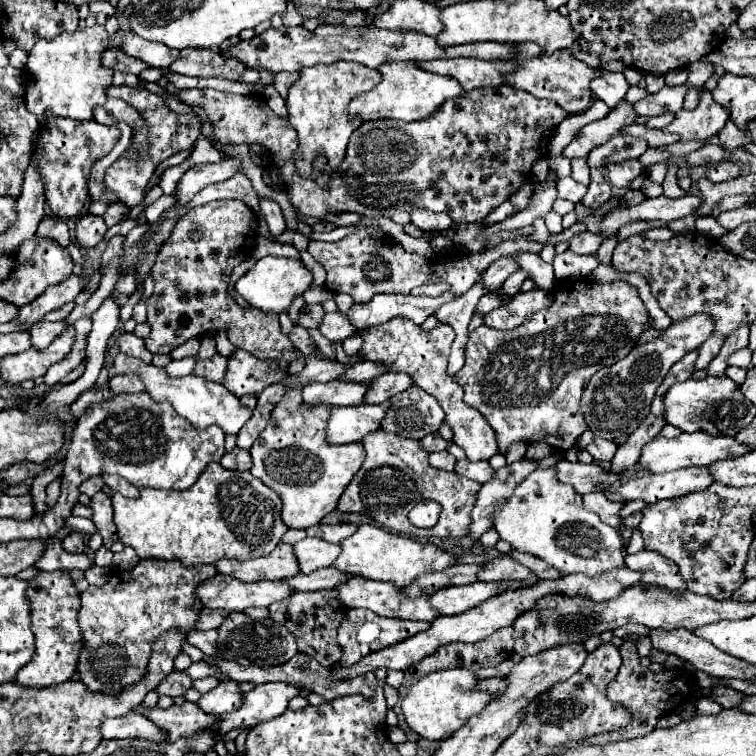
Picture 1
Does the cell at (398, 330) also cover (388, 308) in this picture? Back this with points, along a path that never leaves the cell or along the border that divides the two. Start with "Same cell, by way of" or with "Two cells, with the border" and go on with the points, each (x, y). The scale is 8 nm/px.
Two cells, with the border (364, 329), (385, 324), (397, 317), (403, 318), (405, 321), (412, 321), (413, 325), (421, 326)

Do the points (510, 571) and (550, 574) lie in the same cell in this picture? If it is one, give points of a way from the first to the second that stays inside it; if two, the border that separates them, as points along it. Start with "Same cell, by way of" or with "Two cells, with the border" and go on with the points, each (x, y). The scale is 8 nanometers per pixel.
Two cells, with the border (509, 555), (516, 562), (532, 570), (539, 580)

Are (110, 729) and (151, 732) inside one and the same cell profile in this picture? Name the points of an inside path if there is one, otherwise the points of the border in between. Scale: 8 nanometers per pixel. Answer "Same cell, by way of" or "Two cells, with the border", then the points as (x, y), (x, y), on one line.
Same cell, by way of (130, 727)

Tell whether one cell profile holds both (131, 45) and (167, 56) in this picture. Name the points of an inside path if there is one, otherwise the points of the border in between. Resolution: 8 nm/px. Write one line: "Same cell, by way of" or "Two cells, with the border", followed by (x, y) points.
Same cell, by way of (149, 52)

